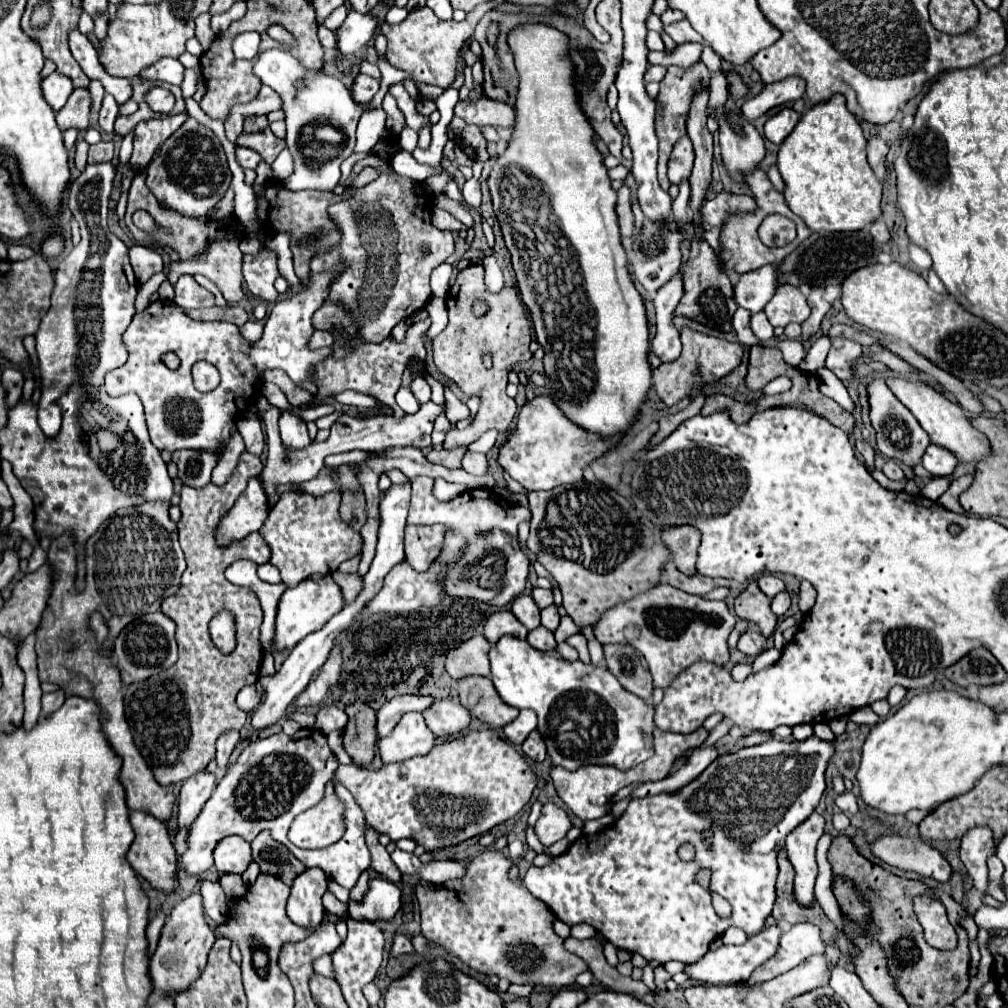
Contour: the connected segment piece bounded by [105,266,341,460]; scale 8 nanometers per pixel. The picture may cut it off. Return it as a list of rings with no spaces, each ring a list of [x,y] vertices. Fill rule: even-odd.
[[[341,266],[329,270],[329,274],[311,274],[307,286],[303,286],[301,292],[293,294],[291,298],[279,300],[273,306],[271,314],[265,318],[265,328],[263,328],[263,334],[257,342],[249,342],[247,338],[243,338],[235,324],[229,324],[229,322],[195,322],[189,316],[185,316],[173,302],[165,302],[165,300],[151,302],[143,312],[137,312],[133,316],[133,322],[129,324],[129,328],[123,334],[123,342],[127,346],[129,358],[123,366],[111,370],[105,376],[107,394],[109,396],[121,396],[121,394],[133,392],[141,398],[141,402],[145,406],[145,420],[147,420],[151,442],[159,450],[169,450],[169,452],[175,452],[175,450],[203,450],[203,452],[213,452],[215,458],[219,460],[223,456],[233,432],[237,432],[237,418],[241,416],[241,408],[243,408],[243,414],[245,414],[249,410],[249,406],[253,404],[253,400],[259,398],[261,388],[263,388],[263,372],[265,370],[283,368],[283,370],[287,370],[287,374],[296,384],[303,384],[303,382],[315,384],[315,368],[317,368],[319,362],[323,362],[329,356],[331,346],[319,348],[319,350],[309,348],[309,340],[315,332],[311,318],[313,318],[313,312],[323,304],[323,300],[327,296],[329,282],[333,280],[333,276],[339,270],[341,270]],[[167,352],[177,354],[177,358],[181,360],[177,370],[169,370],[161,362],[161,358]],[[197,360],[207,360],[219,370],[221,384],[215,390],[199,392],[193,386],[191,366]]]

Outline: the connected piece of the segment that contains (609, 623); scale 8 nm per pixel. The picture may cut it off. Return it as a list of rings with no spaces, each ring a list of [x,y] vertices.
[[[659,584],[647,594],[639,594],[607,610],[593,632],[601,644],[631,644],[639,650],[649,664],[653,686],[665,690],[683,670],[699,660],[725,666],[729,662],[727,636],[735,628],[735,622],[737,616],[731,614],[725,600],[707,600],[675,586]]]

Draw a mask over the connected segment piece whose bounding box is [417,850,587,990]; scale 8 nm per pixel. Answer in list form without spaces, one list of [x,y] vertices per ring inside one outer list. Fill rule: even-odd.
[[[485,850],[465,866],[465,876],[453,878],[441,884],[417,884],[417,900],[421,906],[421,930],[427,940],[457,956],[471,970],[509,980],[511,984],[531,984],[541,988],[567,988],[575,984],[575,978],[587,970],[587,964],[563,948],[563,938],[553,930],[555,914],[535,900],[531,892],[521,884],[513,884],[507,876],[511,860],[503,852]]]

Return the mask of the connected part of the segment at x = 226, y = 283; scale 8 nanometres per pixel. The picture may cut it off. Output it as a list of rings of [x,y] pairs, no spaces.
[[[231,236],[227,240],[211,244],[203,256],[189,258],[185,262],[173,262],[168,280],[174,285],[181,274],[203,274],[221,290],[229,304],[241,302],[245,294],[241,290],[243,252],[239,250],[239,242],[239,236]]]

